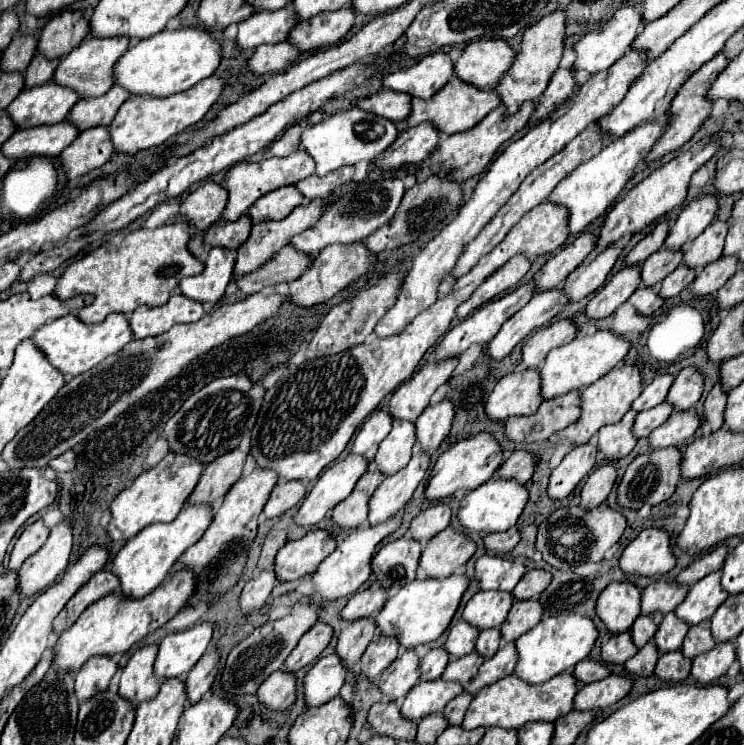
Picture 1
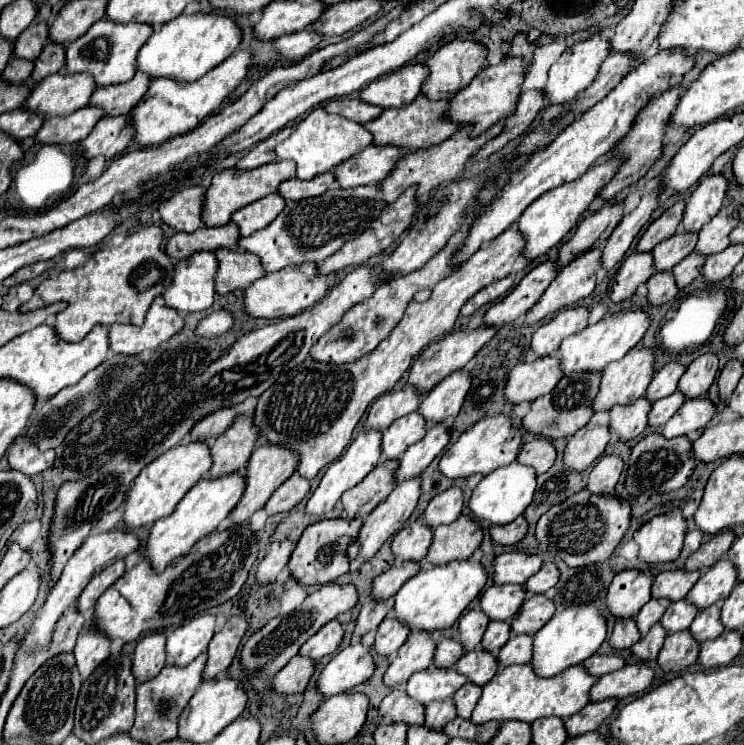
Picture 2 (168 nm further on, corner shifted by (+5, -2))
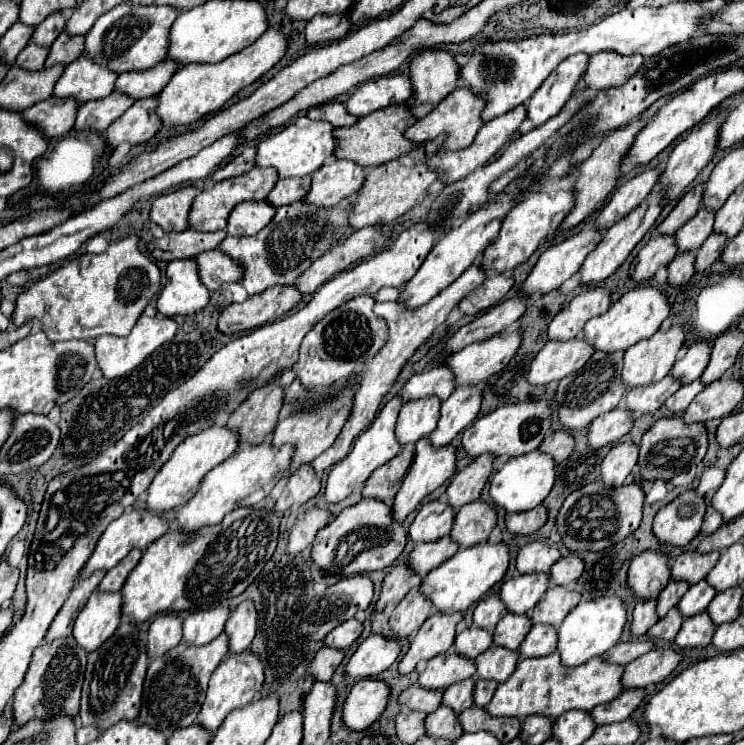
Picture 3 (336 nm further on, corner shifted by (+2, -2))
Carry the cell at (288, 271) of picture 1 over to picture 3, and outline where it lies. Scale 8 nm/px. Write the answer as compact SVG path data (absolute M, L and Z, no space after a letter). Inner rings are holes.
M206 251L194 257L200 281L208 287L208 291L220 289L222 283L236 283L238 281L238 263L226 259L220 251Z

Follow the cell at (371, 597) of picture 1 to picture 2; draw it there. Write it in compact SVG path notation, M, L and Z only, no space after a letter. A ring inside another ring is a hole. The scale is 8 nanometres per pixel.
M395 563L389 571L385 571L383 575L373 579L371 593L369 593L371 599L375 599L375 601L387 601L417 571L419 571L419 563Z

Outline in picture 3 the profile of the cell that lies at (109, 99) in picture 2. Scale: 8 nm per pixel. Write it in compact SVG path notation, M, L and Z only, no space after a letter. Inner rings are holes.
M166 59L146 71L130 71L118 77L116 91L128 93L134 99L154 97L162 91L162 87L166 87L166 83L170 81L170 77L176 73L178 67L180 65L174 59Z

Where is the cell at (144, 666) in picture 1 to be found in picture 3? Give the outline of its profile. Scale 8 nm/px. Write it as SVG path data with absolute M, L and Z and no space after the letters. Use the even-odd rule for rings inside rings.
M162 613L150 623L150 629L148 629L150 659L164 655L170 647L176 647L180 641L182 641L182 615L180 613Z

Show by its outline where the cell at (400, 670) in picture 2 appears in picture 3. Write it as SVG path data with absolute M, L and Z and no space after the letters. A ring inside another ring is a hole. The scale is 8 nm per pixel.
M434 611L412 639L408 653L402 657L398 665L402 675L414 671L422 659L432 659L440 653L446 653L456 639L456 625L462 621L462 617L464 617L462 611L458 613Z

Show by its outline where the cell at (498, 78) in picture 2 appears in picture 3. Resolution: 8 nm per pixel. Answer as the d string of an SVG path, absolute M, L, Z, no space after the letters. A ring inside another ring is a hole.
M456 89L452 91L432 113L428 113L424 119L418 119L412 127L406 129L406 139L414 141L414 143L424 143L430 139L436 139L438 135L446 133L446 141L442 145L444 151L458 151L458 149L466 149L470 147L470 143L474 141L476 133L482 127L480 121L480 111L482 111L482 101L474 99L474 95L470 95L470 91L462 91Z

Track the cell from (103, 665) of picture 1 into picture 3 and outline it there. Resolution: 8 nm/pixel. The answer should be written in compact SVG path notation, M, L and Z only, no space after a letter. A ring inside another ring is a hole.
M92 591L88 603L80 611L74 623L74 639L86 649L94 651L100 643L110 639L120 625L122 617L122 593Z

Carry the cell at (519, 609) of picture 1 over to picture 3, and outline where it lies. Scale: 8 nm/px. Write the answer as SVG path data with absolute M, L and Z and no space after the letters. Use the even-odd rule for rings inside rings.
M554 585L538 601L538 607L528 611L528 617L532 623L546 623L558 627L564 621L564 617L580 603L580 597L582 595L578 591Z

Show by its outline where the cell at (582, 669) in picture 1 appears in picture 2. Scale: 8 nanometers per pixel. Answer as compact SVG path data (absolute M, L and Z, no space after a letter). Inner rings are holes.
M597 655L591 659L583 661L583 667L593 675L593 677L603 677L605 673L613 673L617 669L621 669L625 665L625 661L617 655Z

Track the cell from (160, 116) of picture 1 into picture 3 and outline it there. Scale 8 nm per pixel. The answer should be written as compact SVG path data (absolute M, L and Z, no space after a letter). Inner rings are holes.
M268 27L268 31L254 45L246 47L246 51L240 51L238 55L230 55L230 59L224 59L222 63L188 63L180 67L170 79L170 83L158 95L156 111L162 117L164 125L172 125L172 127L190 125L200 121L208 113L222 109L230 97L234 97L240 89L252 85L284 57L288 49L288 39L290 33Z

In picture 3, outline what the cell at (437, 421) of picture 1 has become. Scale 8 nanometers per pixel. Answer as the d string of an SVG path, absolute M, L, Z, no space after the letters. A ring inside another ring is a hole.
M514 327L510 333L498 333L490 339L466 345L462 351L450 355L446 363L454 371L458 385L482 383L508 365L520 343L522 331L520 327Z

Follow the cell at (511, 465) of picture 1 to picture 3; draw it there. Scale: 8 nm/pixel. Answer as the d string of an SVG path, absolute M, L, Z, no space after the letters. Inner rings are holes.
M564 429L554 431L542 441L540 451L546 451L548 455L554 455L554 461L560 463L560 461L564 461L564 459L568 459L572 455L572 451L574 451L574 435L570 435Z

